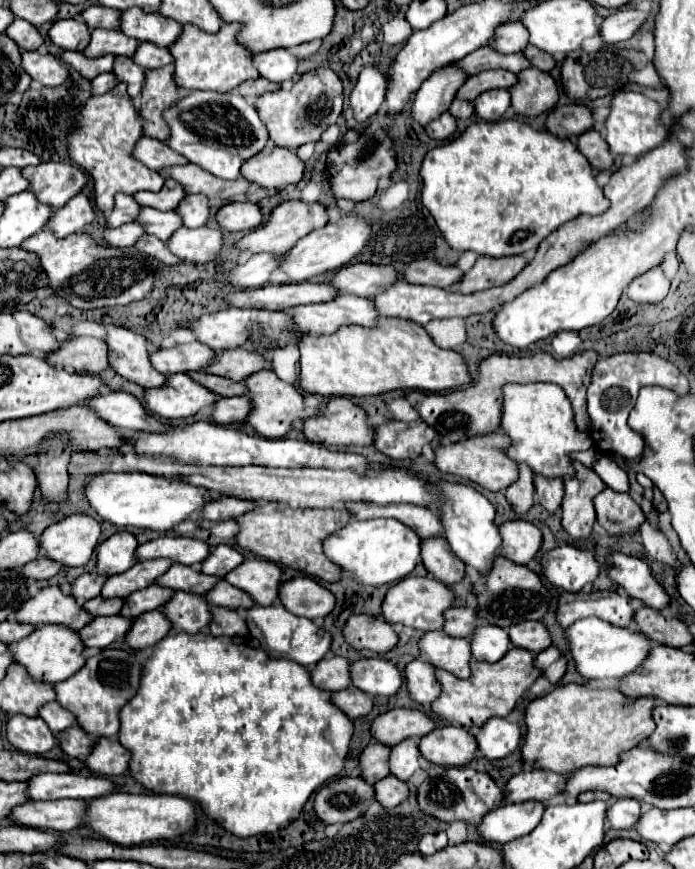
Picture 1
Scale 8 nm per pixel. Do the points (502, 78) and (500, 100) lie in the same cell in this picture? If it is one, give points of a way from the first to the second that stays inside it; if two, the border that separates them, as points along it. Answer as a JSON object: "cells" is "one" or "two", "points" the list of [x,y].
{"cells":"two","points":[[473,101],[478,96],[480,96],[480,94],[483,94],[488,90],[509,89]]}

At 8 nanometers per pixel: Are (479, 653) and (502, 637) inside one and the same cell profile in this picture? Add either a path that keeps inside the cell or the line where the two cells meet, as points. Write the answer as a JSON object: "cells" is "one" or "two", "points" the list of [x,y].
{"cells":"one","points":[[486,640]]}

